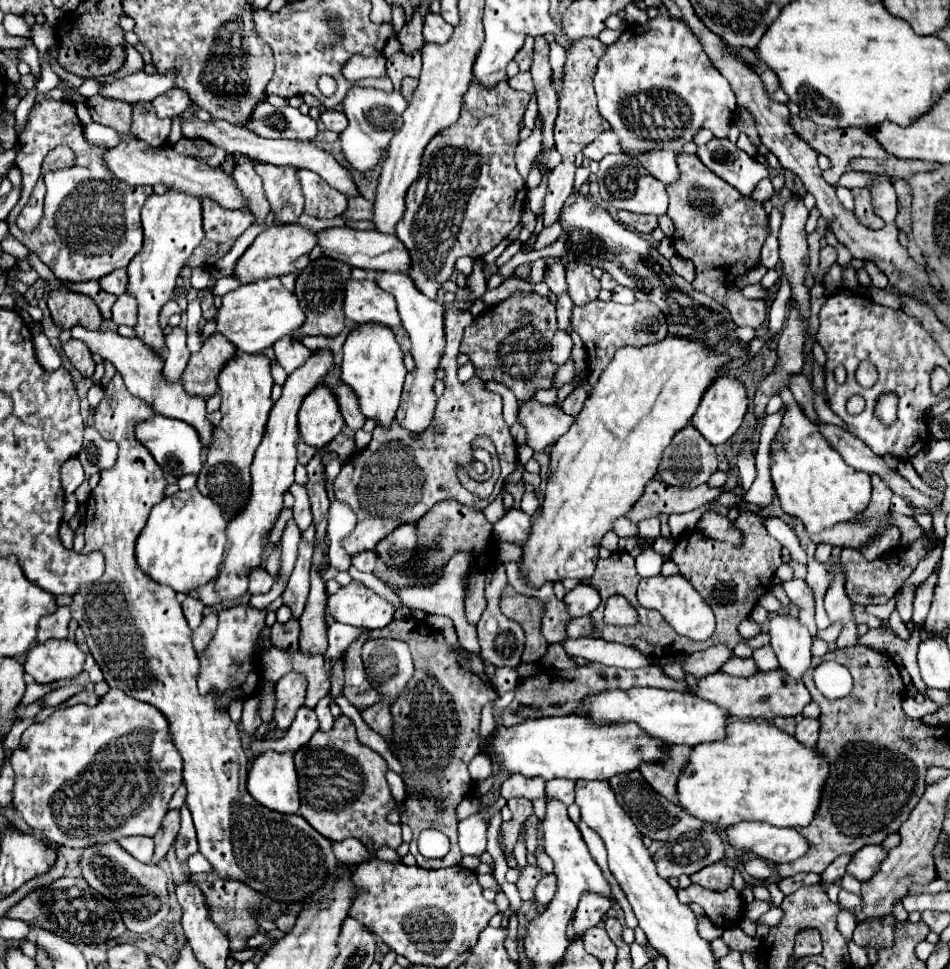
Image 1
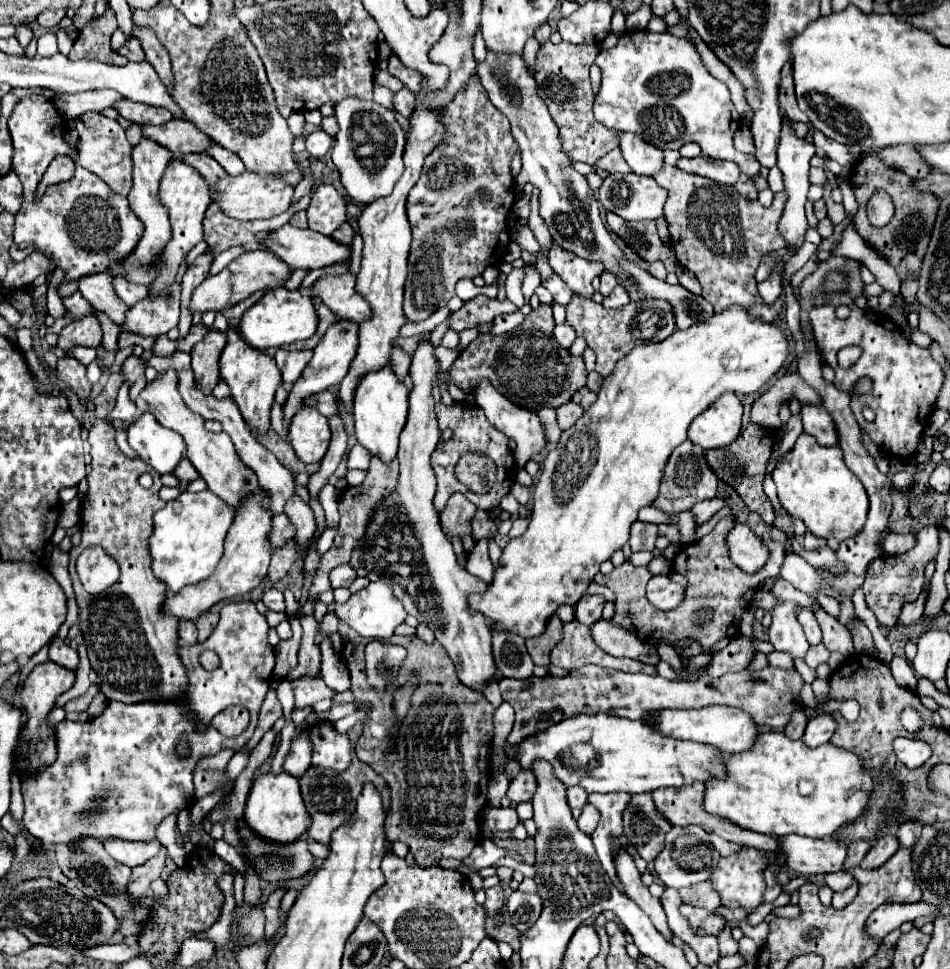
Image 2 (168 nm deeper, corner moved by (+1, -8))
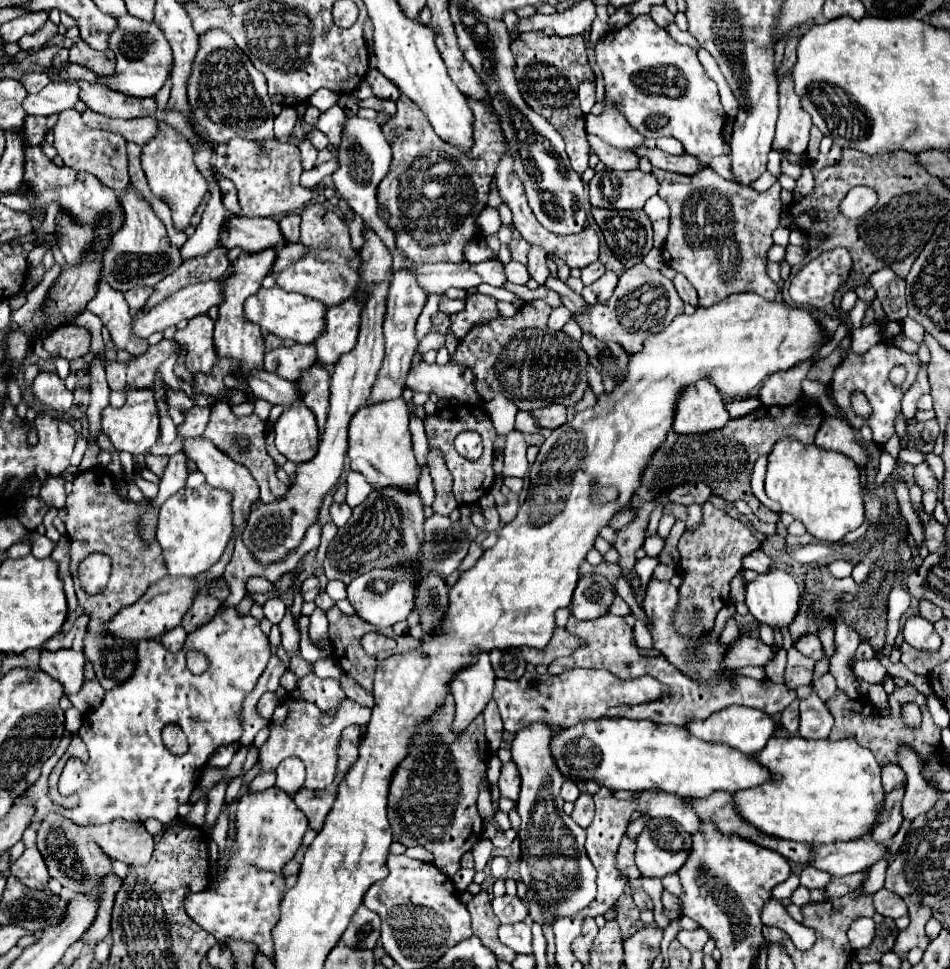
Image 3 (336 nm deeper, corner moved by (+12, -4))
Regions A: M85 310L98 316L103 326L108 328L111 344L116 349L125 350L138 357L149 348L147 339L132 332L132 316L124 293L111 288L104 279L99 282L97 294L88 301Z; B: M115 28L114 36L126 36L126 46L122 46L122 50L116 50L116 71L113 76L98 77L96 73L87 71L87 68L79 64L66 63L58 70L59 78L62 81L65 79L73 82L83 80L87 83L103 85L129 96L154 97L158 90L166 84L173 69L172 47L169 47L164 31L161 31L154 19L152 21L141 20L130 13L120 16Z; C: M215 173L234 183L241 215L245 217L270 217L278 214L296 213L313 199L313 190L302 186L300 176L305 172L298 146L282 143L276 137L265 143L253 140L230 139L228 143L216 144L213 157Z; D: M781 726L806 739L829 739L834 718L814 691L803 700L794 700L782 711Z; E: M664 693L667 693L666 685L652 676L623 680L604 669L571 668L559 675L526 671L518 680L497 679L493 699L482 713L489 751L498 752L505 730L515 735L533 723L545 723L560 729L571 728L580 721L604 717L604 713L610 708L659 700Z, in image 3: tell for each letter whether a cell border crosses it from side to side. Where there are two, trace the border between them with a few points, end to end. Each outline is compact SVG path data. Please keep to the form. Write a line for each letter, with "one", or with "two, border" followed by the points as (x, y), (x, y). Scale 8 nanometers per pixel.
A: one
B: one
C: one
D: two, border (800, 700), (798, 702), (799, 732)
E: two, border (494, 699), (500, 715), (504, 730)

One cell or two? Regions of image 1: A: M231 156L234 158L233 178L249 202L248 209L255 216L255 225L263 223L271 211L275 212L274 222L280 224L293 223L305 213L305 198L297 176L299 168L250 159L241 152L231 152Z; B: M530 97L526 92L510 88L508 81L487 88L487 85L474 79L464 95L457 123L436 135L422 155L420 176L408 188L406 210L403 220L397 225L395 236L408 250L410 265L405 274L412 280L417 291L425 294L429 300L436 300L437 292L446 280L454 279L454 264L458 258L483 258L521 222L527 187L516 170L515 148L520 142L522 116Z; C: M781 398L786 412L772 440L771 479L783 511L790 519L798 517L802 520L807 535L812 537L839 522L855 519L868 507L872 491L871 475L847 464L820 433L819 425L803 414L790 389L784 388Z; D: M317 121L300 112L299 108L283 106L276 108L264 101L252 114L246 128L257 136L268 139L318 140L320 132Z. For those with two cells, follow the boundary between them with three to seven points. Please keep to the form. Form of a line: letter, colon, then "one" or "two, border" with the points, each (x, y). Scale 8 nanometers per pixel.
A: two, border (253, 159), (253, 169), (261, 179), (262, 189), (271, 210)
B: one
C: one
D: one

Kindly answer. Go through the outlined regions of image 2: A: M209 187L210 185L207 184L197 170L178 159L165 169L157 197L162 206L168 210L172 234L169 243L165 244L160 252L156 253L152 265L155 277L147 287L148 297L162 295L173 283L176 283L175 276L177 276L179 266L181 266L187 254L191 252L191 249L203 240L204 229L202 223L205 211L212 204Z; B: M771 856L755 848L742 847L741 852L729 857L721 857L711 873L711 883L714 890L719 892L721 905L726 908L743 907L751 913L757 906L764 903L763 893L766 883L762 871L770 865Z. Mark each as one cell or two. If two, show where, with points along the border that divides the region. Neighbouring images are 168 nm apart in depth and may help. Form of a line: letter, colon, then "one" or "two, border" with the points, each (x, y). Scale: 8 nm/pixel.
A: one
B: one

